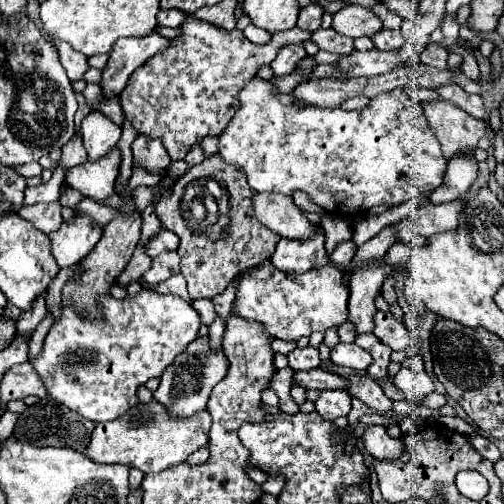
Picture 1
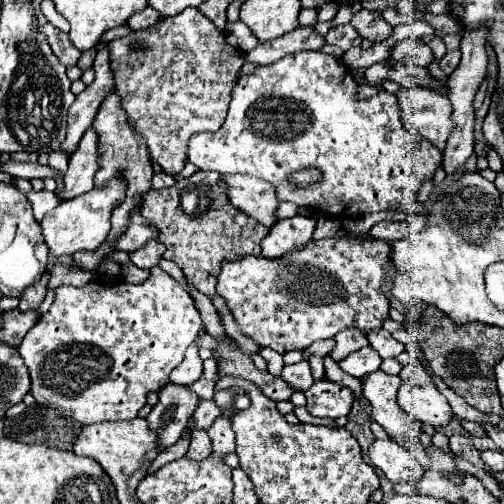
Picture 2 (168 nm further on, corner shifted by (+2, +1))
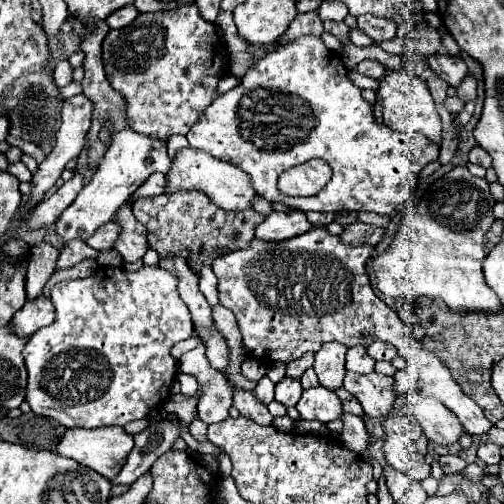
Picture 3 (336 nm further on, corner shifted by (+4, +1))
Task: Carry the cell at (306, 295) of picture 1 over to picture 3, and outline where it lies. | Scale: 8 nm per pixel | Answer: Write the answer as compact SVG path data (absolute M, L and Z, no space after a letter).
M312 228L312 230L308 230L306 234L300 234L300 236L294 236L294 238L282 240L282 242L262 242L262 240L254 238L254 242L250 242L248 248L234 250L234 252L228 252L226 256L216 258L216 260L212 262L212 270L214 270L216 278L218 278L218 296L220 296L220 304L226 306L226 308L230 308L230 310L234 312L234 316L236 316L236 320L238 320L238 326L240 326L240 332L242 332L244 348L246 348L246 352L248 352L250 356L254 356L256 360L260 360L260 362L268 362L268 364L274 364L274 362L288 364L288 362L292 362L292 360L302 358L306 352L318 352L320 346L326 344L326 342L340 342L340 344L344 344L344 346L348 346L348 348L350 348L350 346L368 346L370 342L376 342L376 340L390 342L390 344L398 350L398 354L406 360L406 366L408 366L410 370L416 372L416 378L410 378L408 394L410 394L410 390L416 390L416 392L422 394L422 396L436 398L438 402L442 402L442 404L444 404L444 406L446 406L446 408L448 408L448 410L450 410L450 412L460 420L460 424L462 424L470 434L476 434L476 436L478 436L478 434L486 434L486 432L492 428L492 424L484 418L482 408L478 408L476 402L472 402L472 400L462 392L462 388L454 382L450 370L440 362L440 358L436 358L430 350L426 350L426 348L422 346L420 340L414 340L414 338L410 336L410 328L400 320L400 316L396 314L396 310L388 308L388 306L386 306L386 304L384 304L384 302L382 302L382 300L372 292L372 288L370 288L370 280L368 280L368 274L366 274L366 260L372 256L372 252L374 252L372 246L346 246L338 236L330 236L330 234L326 232L326 228Z

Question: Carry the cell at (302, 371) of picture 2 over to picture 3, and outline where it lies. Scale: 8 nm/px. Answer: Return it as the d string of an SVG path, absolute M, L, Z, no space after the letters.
M284 378L282 382L276 384L276 396L274 400L284 404L284 406L296 406L298 400L302 396L302 386L300 386L300 380L296 378Z

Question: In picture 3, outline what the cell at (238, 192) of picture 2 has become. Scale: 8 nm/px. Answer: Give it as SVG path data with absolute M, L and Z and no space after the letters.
M194 148L178 150L172 164L170 164L170 170L166 174L164 194L174 194L180 190L204 192L218 208L232 210L232 212L250 208L250 204L256 196L252 186L250 186L250 178L242 170L238 170L236 166L230 166L228 162L222 162L222 160L202 152L202 150L194 150Z

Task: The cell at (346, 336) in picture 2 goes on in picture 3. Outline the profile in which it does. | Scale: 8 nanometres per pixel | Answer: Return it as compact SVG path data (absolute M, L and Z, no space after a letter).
M328 342L316 352L314 360L314 372L318 374L318 380L324 388L336 390L342 386L346 368L344 368L344 356L346 356L346 346L338 342Z

